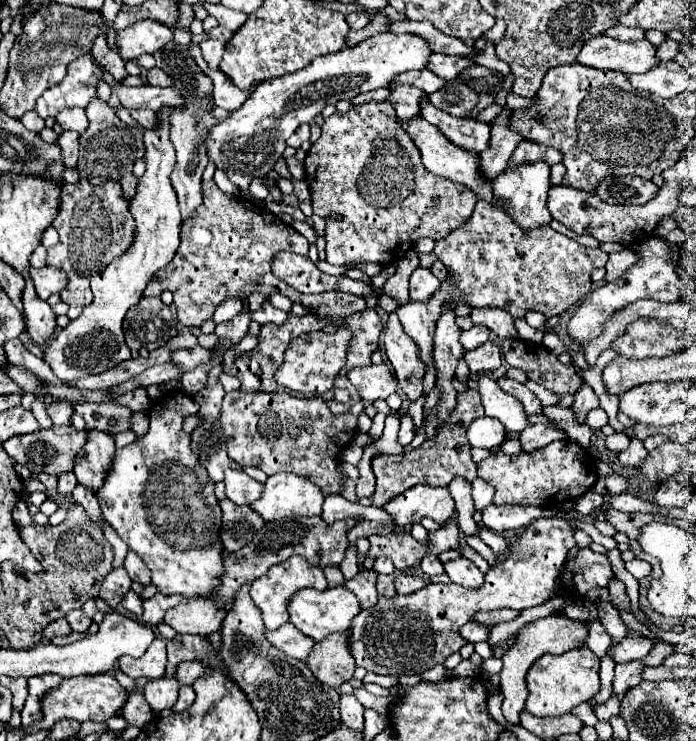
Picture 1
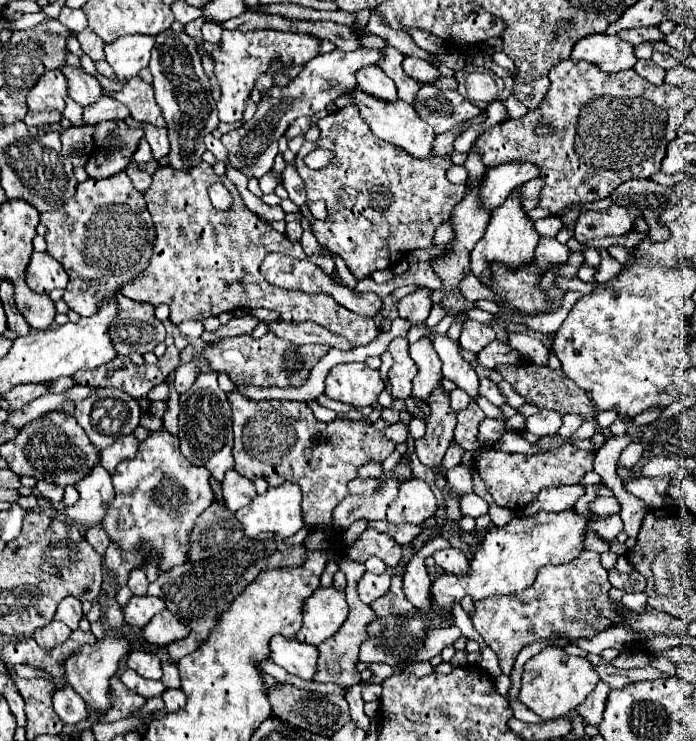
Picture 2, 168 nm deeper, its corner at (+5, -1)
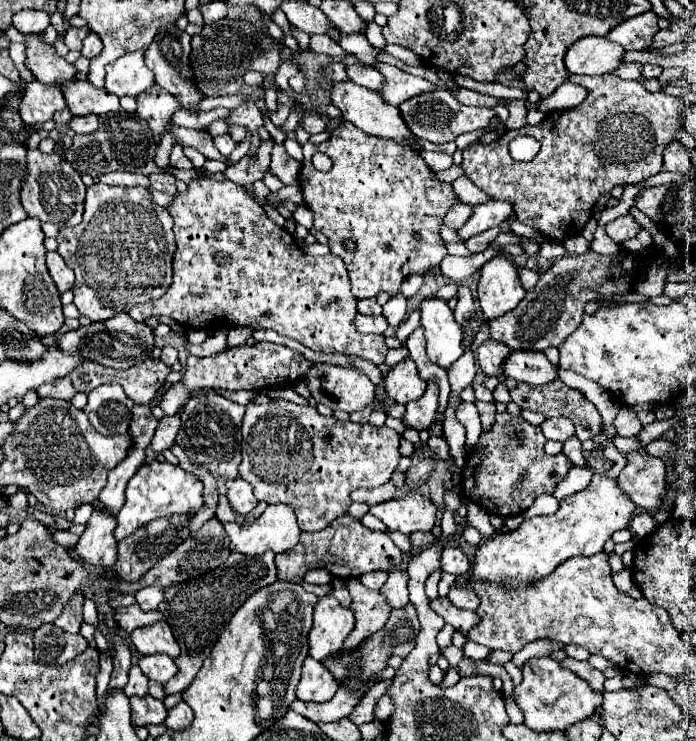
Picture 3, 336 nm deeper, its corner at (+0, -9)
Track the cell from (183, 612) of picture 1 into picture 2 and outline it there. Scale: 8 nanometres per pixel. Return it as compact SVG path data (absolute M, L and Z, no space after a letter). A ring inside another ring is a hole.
M166 609L158 615L152 617L152 621L144 627L144 639L156 645L166 645L178 639L184 639L186 635L190 635L192 629L188 629L188 625L180 619L176 619L176 615L168 613Z

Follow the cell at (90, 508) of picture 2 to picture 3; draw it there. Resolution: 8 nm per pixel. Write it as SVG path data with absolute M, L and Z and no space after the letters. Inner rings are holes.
M95 507L91 519L85 523L85 531L75 547L75 557L79 557L89 567L113 567L117 561L117 539L113 535L117 519Z

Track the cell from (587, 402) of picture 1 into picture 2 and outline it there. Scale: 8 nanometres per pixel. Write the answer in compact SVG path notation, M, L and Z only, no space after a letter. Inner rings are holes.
M568 413L562 417L562 427L560 427L560 435L562 437L572 437L572 433L584 423L584 417L582 415L576 415L576 413Z

